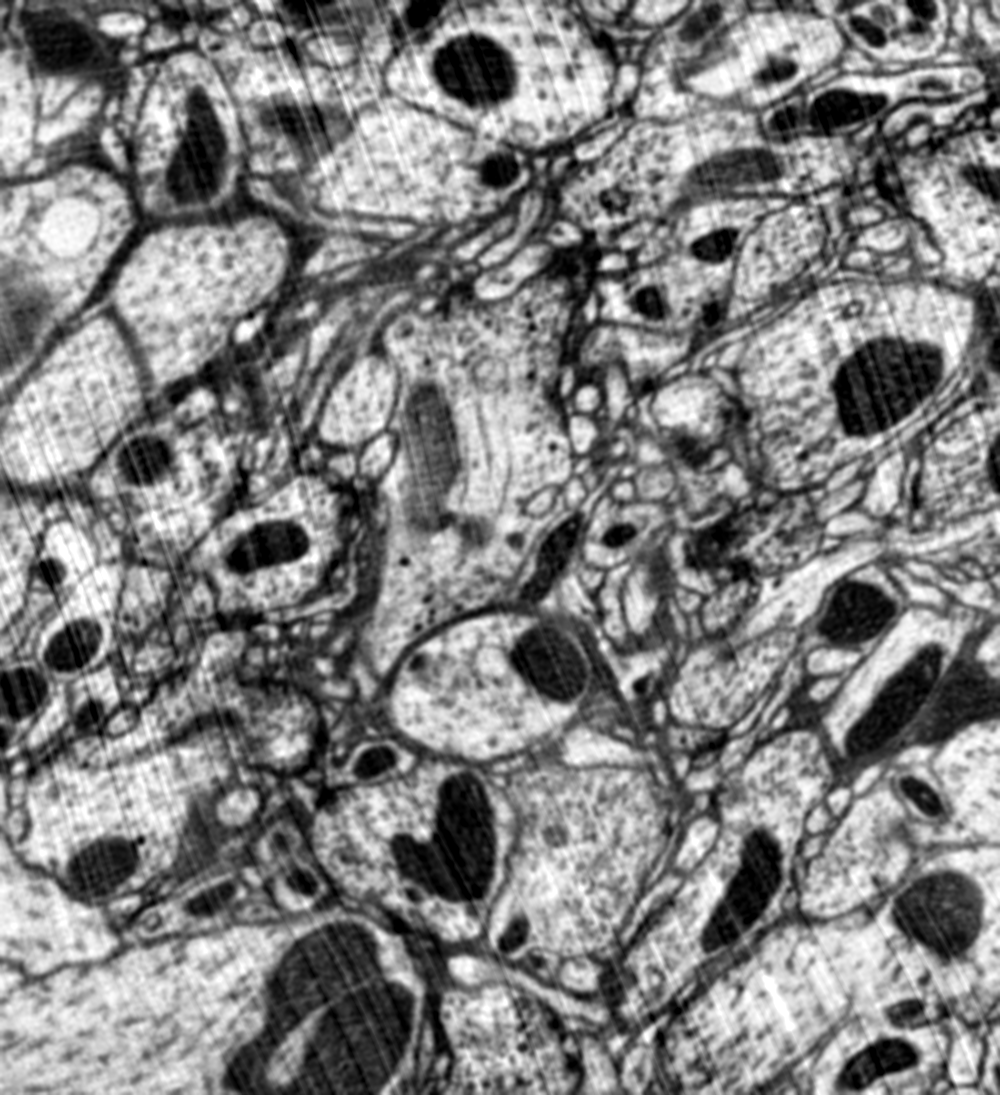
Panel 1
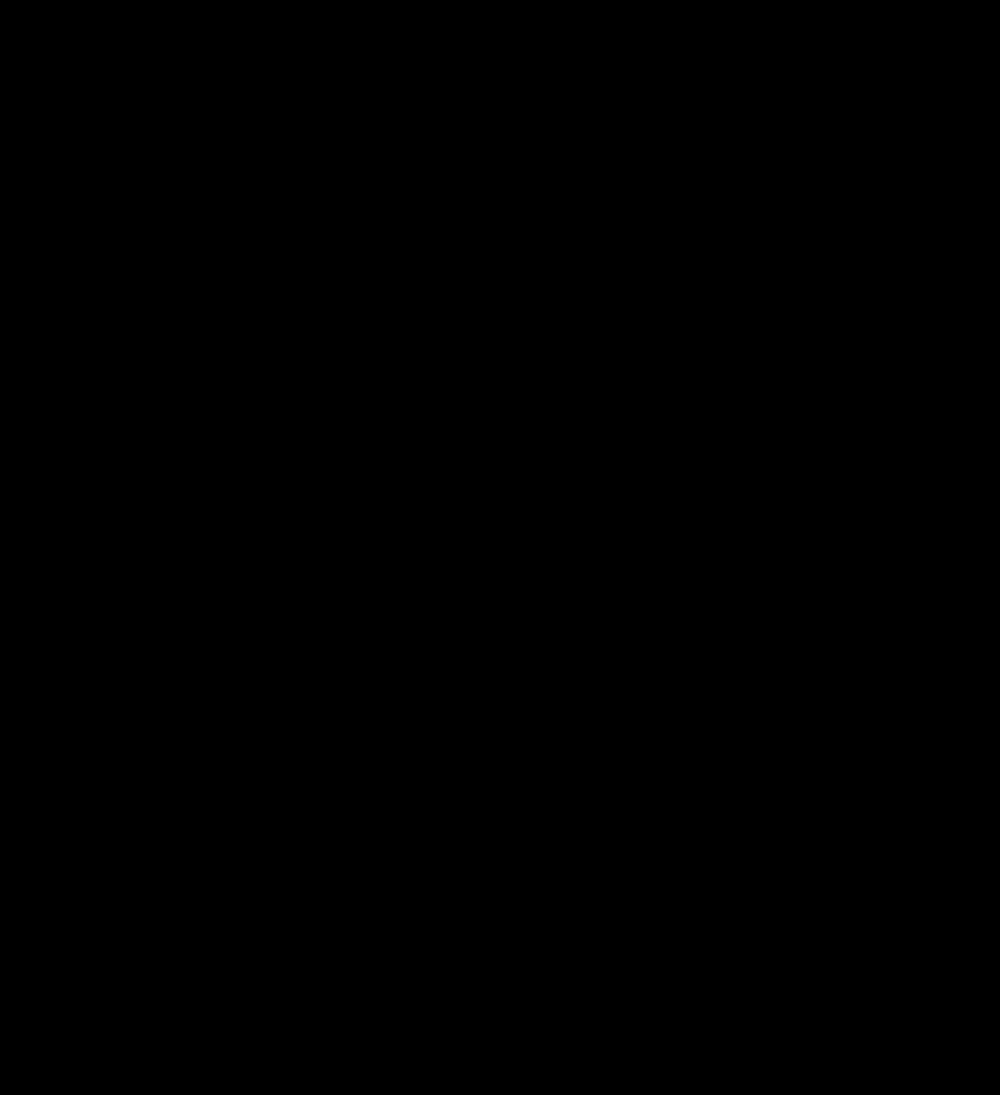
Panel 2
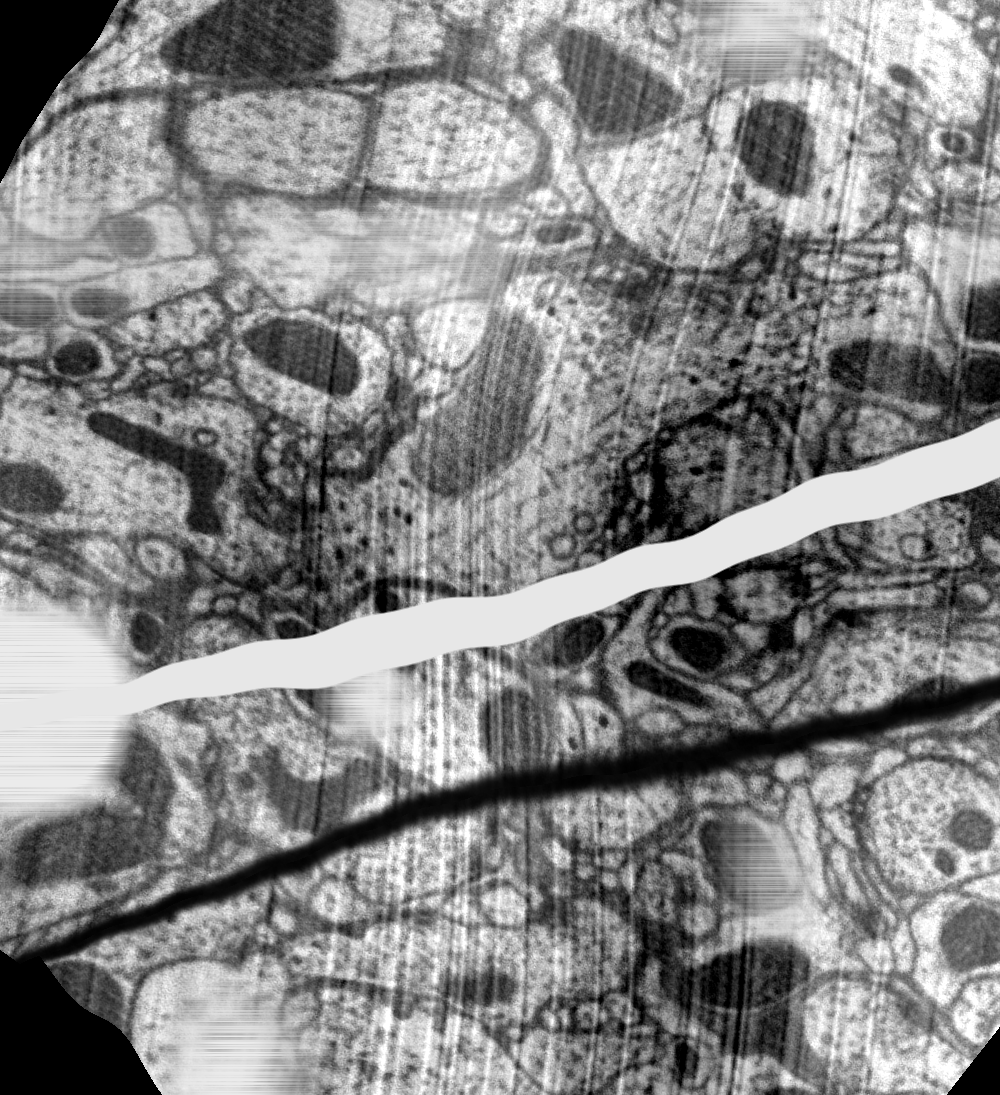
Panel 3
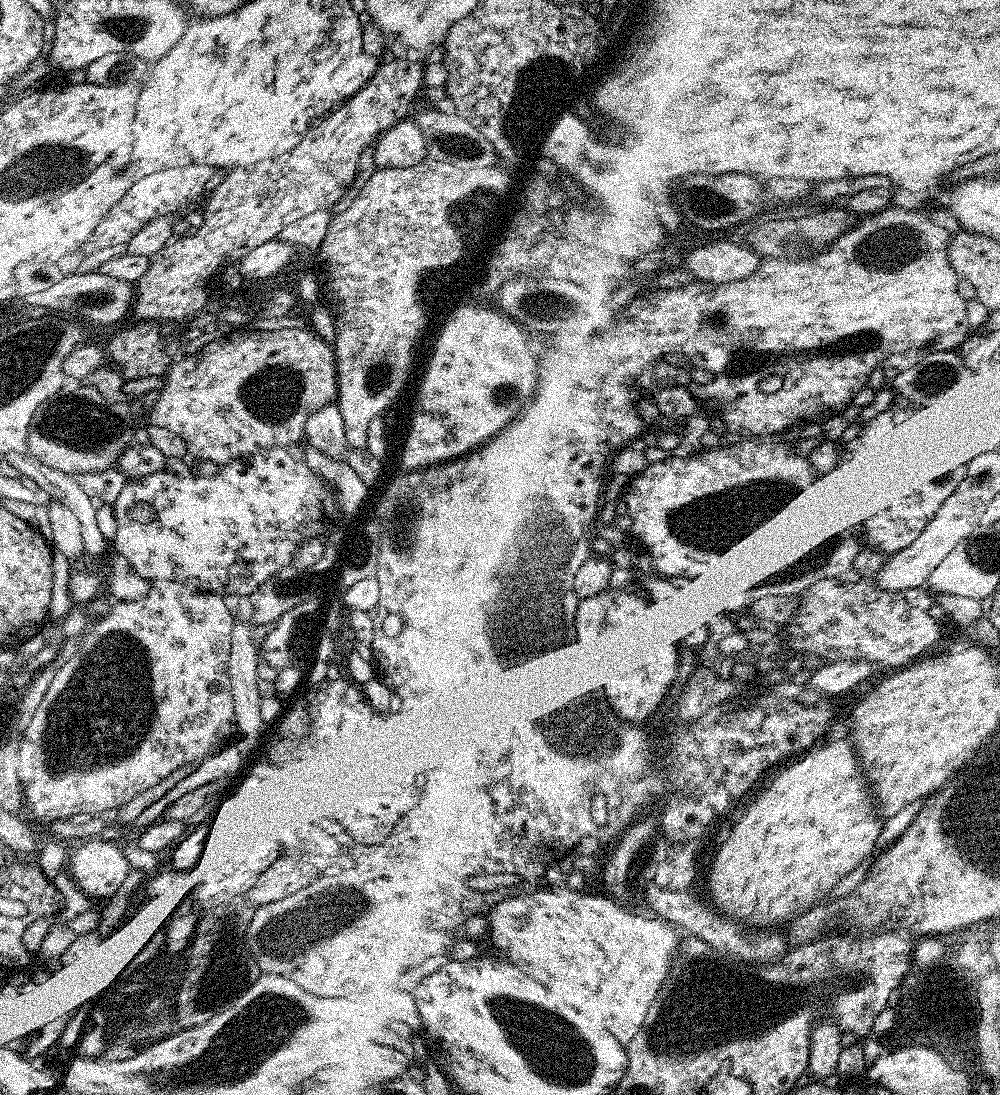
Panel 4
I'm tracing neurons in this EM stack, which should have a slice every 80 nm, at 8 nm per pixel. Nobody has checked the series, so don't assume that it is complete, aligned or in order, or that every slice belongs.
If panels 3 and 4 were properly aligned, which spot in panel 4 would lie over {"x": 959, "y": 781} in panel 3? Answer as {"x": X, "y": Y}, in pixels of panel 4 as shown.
{"x": 2, "y": 634}

